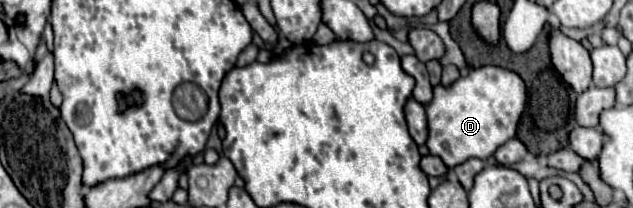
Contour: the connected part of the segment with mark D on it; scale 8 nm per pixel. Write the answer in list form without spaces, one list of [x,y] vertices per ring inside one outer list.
[[[484,65],[460,77],[450,89],[434,87],[434,99],[426,109],[428,115],[428,149],[448,167],[456,167],[470,157],[488,159],[508,139],[516,137],[518,121],[526,109],[526,85],[514,71]]]

